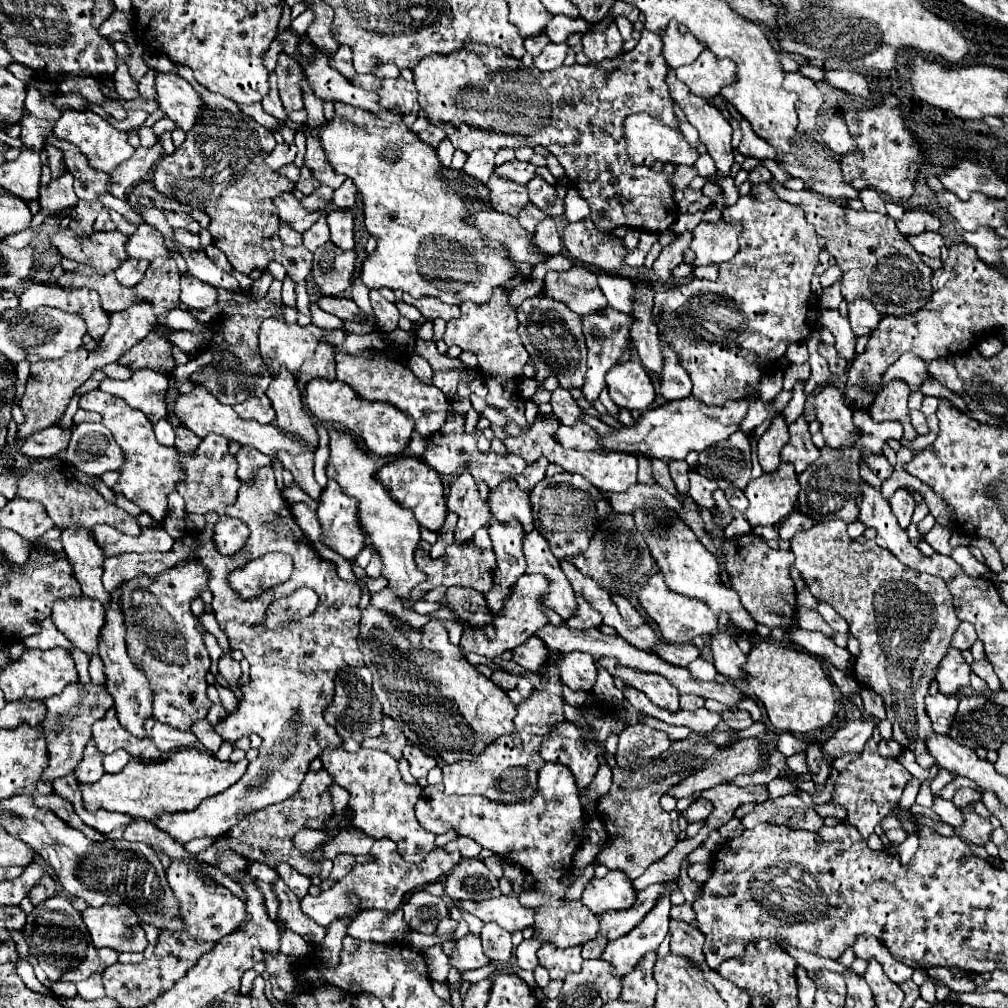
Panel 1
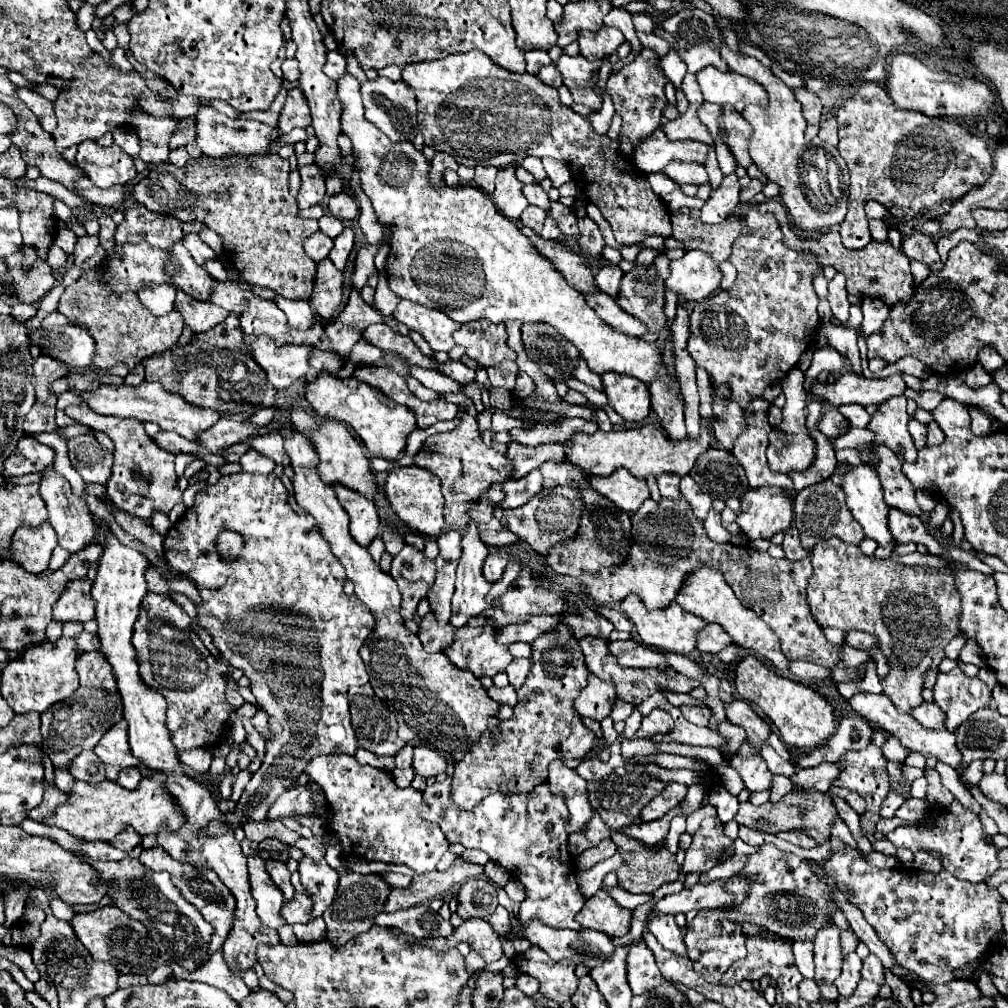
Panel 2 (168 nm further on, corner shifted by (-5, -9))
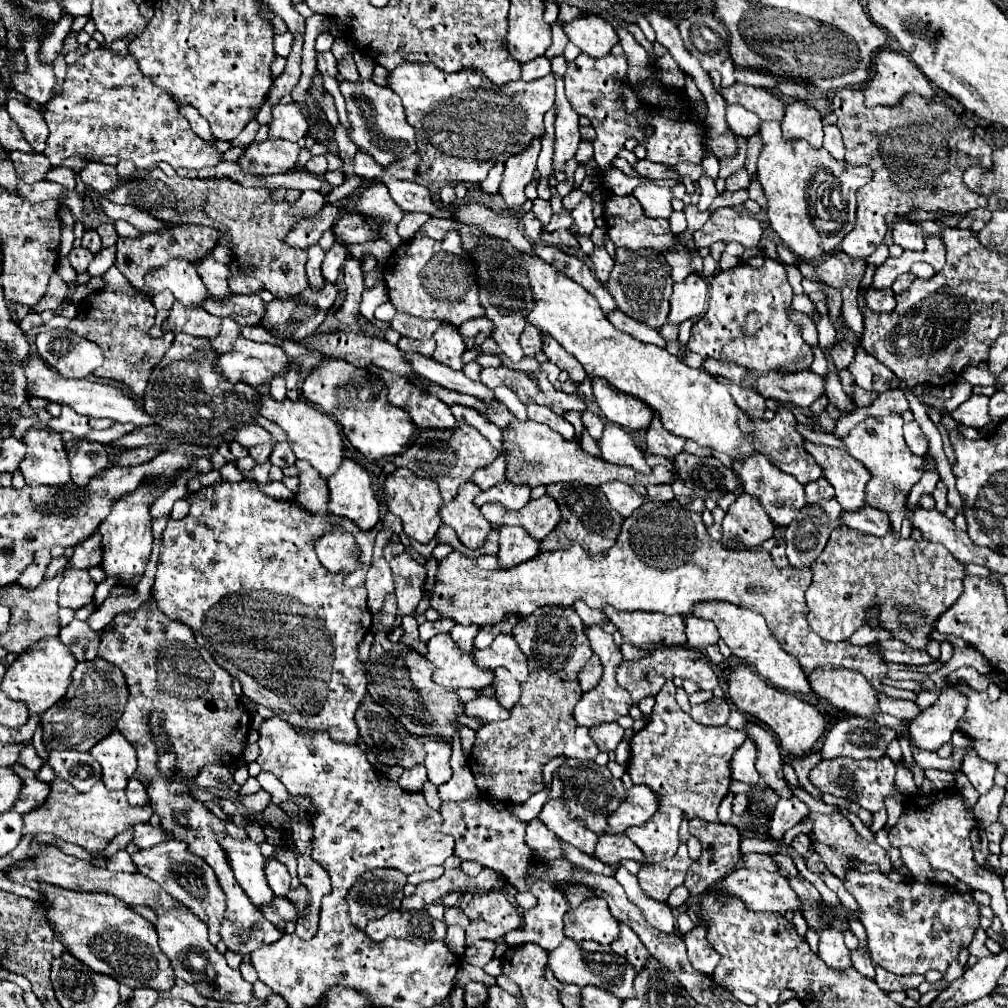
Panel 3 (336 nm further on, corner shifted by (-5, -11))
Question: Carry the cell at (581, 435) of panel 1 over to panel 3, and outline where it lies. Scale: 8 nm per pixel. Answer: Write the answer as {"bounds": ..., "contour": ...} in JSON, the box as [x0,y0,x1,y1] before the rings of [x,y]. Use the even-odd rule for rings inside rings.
{"bounds":[472,454,508,490],"contour":[[[500,454],[488,468],[478,470],[476,476],[472,476],[472,482],[478,484],[482,490],[488,490],[488,488],[496,486],[498,482],[506,480],[506,466],[508,466],[508,462],[504,460],[504,454]]]}

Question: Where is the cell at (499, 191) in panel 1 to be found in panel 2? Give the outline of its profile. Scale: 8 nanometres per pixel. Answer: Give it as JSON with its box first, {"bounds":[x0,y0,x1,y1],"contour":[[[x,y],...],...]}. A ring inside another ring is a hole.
{"bounds":[492,162,528,220],"contour":[[[512,162],[506,168],[498,170],[496,190],[492,194],[496,208],[512,220],[518,220],[522,210],[528,206],[528,200],[522,194],[522,182],[516,180],[516,168],[518,162]]]}

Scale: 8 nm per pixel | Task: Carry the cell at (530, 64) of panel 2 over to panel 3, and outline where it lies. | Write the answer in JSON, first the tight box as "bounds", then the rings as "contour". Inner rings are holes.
{"bounds":[522,56,550,82],"contour":[[[538,56],[536,60],[522,64],[522,80],[526,80],[526,82],[542,78],[546,74],[550,74],[550,60],[546,56]]]}

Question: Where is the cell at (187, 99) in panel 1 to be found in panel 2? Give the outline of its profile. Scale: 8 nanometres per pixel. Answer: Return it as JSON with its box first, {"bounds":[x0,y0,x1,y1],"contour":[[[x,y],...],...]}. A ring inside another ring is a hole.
{"bounds":[196,106,280,158],"contour":[[[202,106],[196,114],[198,122],[196,122],[196,132],[198,132],[198,148],[212,158],[230,158],[230,156],[242,156],[242,158],[250,158],[250,156],[262,156],[270,152],[272,140],[280,138],[280,130],[278,128],[270,128],[262,122],[256,120],[234,120],[228,118],[224,114],[220,114],[218,110],[214,110],[212,106]]]}

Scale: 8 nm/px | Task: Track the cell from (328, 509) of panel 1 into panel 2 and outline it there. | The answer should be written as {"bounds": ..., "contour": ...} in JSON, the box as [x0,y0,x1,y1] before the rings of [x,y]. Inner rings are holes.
{"bounds":[334,484,380,546],"contour":[[[334,484],[334,490],[340,504],[350,516],[352,538],[356,538],[356,542],[360,542],[362,546],[368,546],[378,536],[378,528],[380,528],[376,504],[342,484]]]}

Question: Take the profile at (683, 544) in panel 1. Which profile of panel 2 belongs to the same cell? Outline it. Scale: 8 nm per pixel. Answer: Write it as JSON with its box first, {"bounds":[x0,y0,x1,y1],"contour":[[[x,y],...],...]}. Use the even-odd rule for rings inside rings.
{"bounds":[676,566,790,670],"contour":[[[704,566],[704,570],[698,570],[696,574],[692,574],[692,578],[688,578],[688,586],[680,590],[680,598],[676,598],[676,602],[686,612],[692,612],[706,622],[718,622],[732,638],[732,644],[746,648],[746,650],[754,650],[760,658],[764,658],[768,664],[774,664],[774,668],[778,670],[790,668],[788,658],[780,650],[780,642],[776,634],[762,622],[762,618],[758,618],[752,610],[740,604],[732,588],[724,582],[724,578],[720,578],[720,574],[716,574],[716,570],[708,570],[708,566]]]}

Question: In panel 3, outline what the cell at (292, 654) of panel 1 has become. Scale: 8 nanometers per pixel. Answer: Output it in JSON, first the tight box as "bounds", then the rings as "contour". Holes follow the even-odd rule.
{"bounds":[152,480,372,744],"contour":[[[242,480],[242,482],[220,482],[216,486],[200,488],[190,498],[190,512],[182,520],[170,520],[162,546],[160,546],[160,558],[158,558],[158,572],[156,582],[152,586],[152,598],[158,602],[158,608],[170,618],[188,624],[194,630],[196,642],[214,656],[216,664],[220,664],[224,670],[230,672],[230,676],[238,678],[242,684],[242,692],[250,696],[256,704],[266,706],[276,716],[290,716],[288,724],[294,724],[304,734],[316,734],[316,732],[330,732],[332,740],[344,742],[344,744],[356,744],[358,742],[358,726],[354,722],[354,712],[358,708],[358,702],[366,694],[366,670],[360,662],[358,646],[362,638],[368,634],[372,626],[372,612],[366,604],[366,588],[346,588],[344,586],[344,574],[332,574],[328,572],[316,552],[314,542],[328,530],[328,524],[322,518],[310,516],[304,512],[298,504],[276,500],[260,490],[260,486],[254,480]]]}

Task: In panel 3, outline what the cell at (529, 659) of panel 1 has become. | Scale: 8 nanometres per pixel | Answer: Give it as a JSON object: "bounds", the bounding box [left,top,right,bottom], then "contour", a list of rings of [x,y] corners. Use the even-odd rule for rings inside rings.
{"bounds":[494,668,520,708],"contour":[[[506,668],[494,670],[494,688],[496,688],[496,700],[504,708],[512,708],[520,698],[520,682],[514,676],[510,676]]]}

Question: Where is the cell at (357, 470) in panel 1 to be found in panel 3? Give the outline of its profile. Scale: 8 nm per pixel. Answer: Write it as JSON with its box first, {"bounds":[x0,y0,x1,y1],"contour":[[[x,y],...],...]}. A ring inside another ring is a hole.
{"bounds":[260,394,344,478],"contour":[[[266,394],[266,396],[262,396],[260,414],[264,418],[276,422],[280,428],[284,428],[296,458],[308,460],[320,472],[320,476],[330,478],[340,468],[340,464],[344,462],[344,436],[342,436],[340,426],[328,414],[310,406],[306,400],[276,402],[270,394]]]}

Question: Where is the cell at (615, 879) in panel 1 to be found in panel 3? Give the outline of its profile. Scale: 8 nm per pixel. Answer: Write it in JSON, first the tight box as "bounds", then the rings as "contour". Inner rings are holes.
{"bounds":[564,898,620,944],"contour":[[[588,898],[564,916],[564,934],[574,940],[596,940],[612,944],[620,936],[620,922],[608,912],[608,904],[600,898]]]}

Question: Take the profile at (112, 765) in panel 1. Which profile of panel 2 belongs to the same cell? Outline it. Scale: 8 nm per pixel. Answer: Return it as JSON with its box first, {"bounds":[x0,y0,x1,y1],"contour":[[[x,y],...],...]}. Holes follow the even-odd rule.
{"bounds":[118,768,142,790],"contour":[[[128,768],[128,770],[122,770],[122,772],[120,772],[118,784],[124,786],[124,788],[128,788],[128,790],[134,790],[134,788],[138,786],[140,778],[142,778],[142,774],[140,774],[138,768]]]}

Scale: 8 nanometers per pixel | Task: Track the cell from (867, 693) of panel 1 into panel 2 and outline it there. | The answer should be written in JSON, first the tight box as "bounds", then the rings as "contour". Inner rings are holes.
{"bounds":[848,692,960,768],"contour":[[[858,692],[858,694],[854,694],[848,702],[850,702],[852,710],[854,710],[858,716],[866,718],[866,720],[872,722],[874,726],[880,726],[886,734],[896,736],[906,748],[910,748],[910,750],[914,750],[914,752],[920,752],[920,754],[924,754],[924,756],[928,756],[928,754],[930,754],[930,756],[936,756],[940,762],[950,764],[952,768],[956,768],[956,766],[960,764],[960,750],[954,746],[954,738],[956,738],[956,736],[954,736],[952,732],[948,732],[948,730],[928,730],[928,728],[920,726],[920,722],[916,722],[910,714],[900,712],[884,694]]]}

